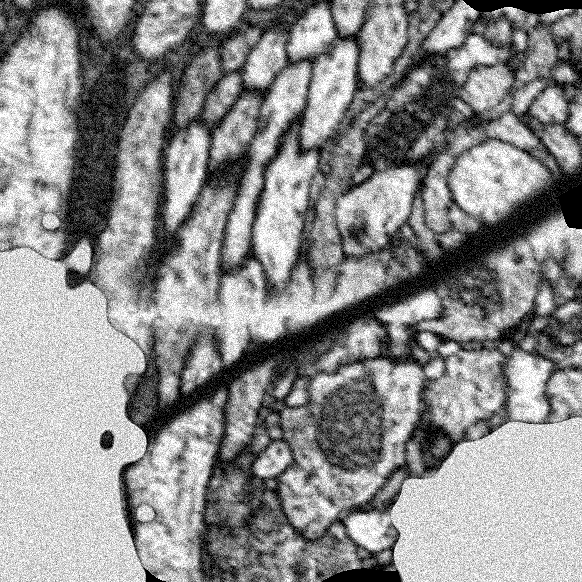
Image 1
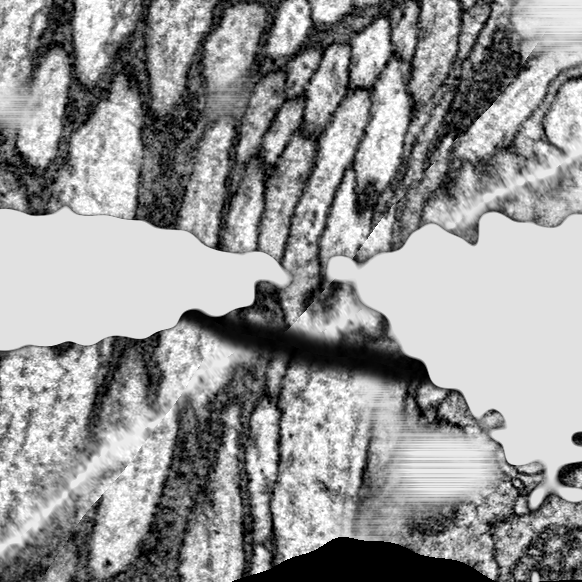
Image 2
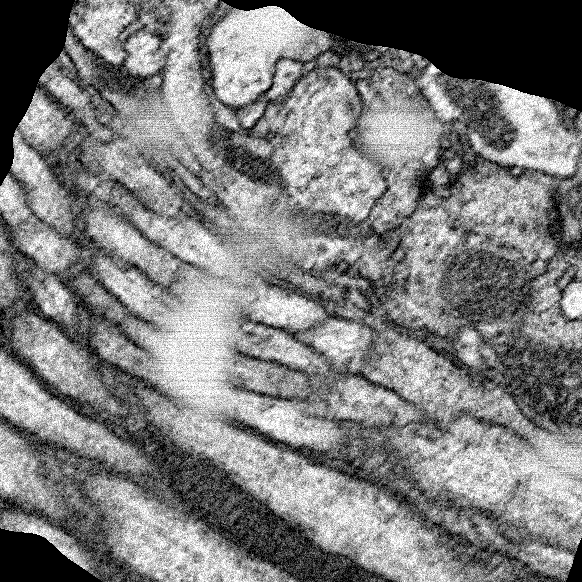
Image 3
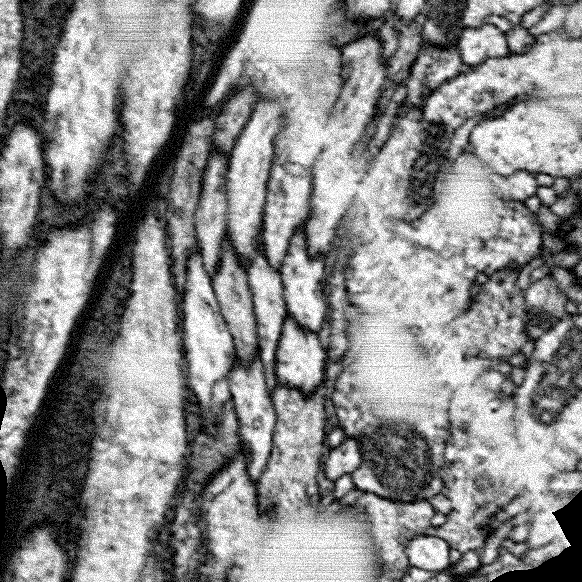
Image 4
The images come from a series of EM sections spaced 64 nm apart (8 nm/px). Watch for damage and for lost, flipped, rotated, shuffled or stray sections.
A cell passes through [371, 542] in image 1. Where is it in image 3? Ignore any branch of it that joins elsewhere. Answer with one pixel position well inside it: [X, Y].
[578, 297]

